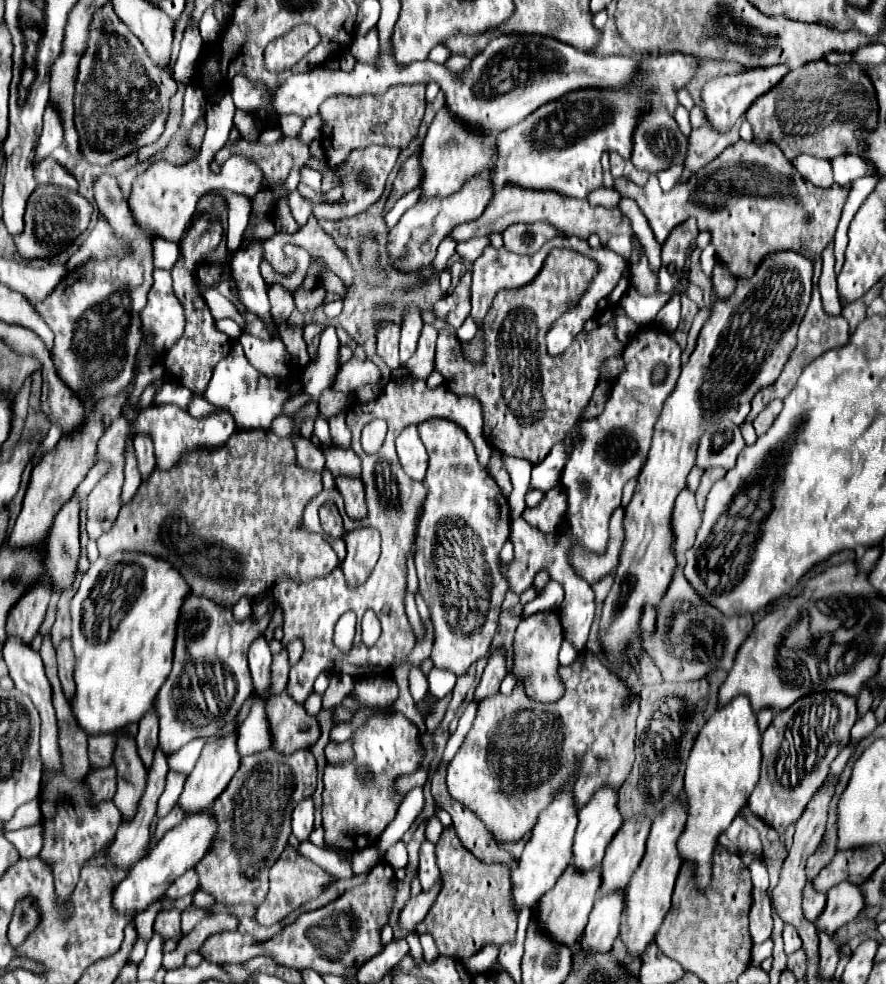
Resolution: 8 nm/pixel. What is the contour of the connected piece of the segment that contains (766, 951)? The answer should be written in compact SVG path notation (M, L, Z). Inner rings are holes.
M771 938L767 939L762 944L754 944L751 949L751 963L754 963L754 966L760 966L765 959L771 957L773 945L774 944Z

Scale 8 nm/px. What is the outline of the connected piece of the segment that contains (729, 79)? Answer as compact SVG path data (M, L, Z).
M775 65L775 67L757 67L757 69L745 69L741 73L731 73L731 75L717 75L707 81L705 91L703 91L703 101L705 101L705 119L719 131L727 133L735 121L749 109L749 105L763 93L769 91L769 87L777 85L783 75L789 73L787 65Z

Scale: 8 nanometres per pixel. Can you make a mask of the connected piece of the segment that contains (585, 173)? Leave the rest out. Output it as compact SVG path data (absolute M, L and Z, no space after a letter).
M669 53L659 57L649 57L641 63L641 77L633 83L633 87L625 91L601 91L601 89L581 89L555 99L553 103L545 103L533 115L527 115L521 123L497 133L495 153L497 163L487 169L487 177L493 183L493 189L499 191L509 183L517 183L517 187L533 187L533 191L557 191L565 197L587 197L589 191L603 185L601 171L601 153L617 151L623 157L631 157L631 135L637 125L637 117L645 111L651 101L657 101L659 107L665 107L669 113L677 107L677 89L685 87L695 73L695 59L683 53Z

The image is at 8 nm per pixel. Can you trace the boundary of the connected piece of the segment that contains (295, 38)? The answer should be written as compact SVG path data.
M303 25L291 29L287 35L269 43L263 55L267 71L283 73L291 69L297 61L301 61L315 45L319 43L319 35L315 27Z

